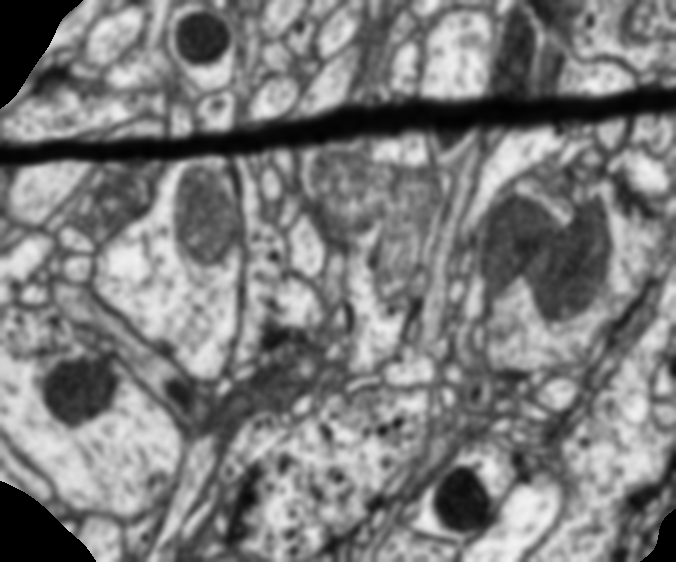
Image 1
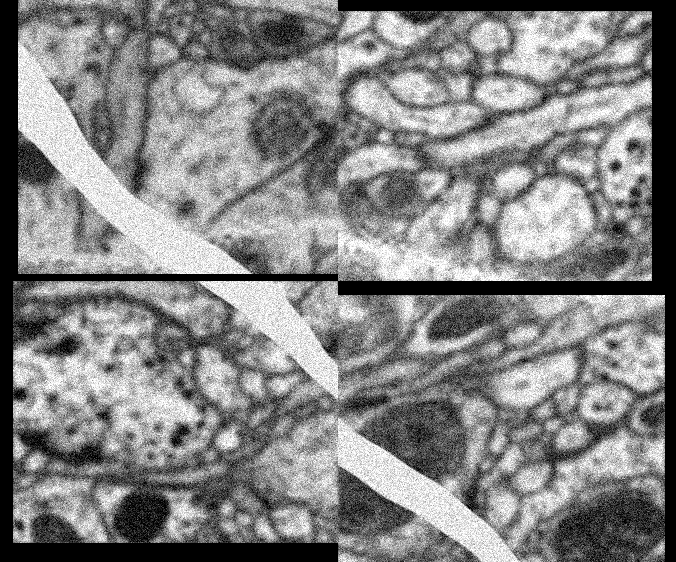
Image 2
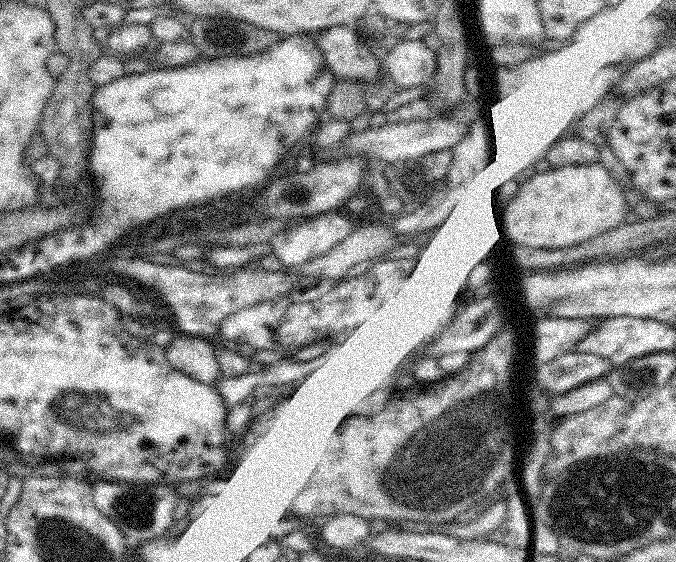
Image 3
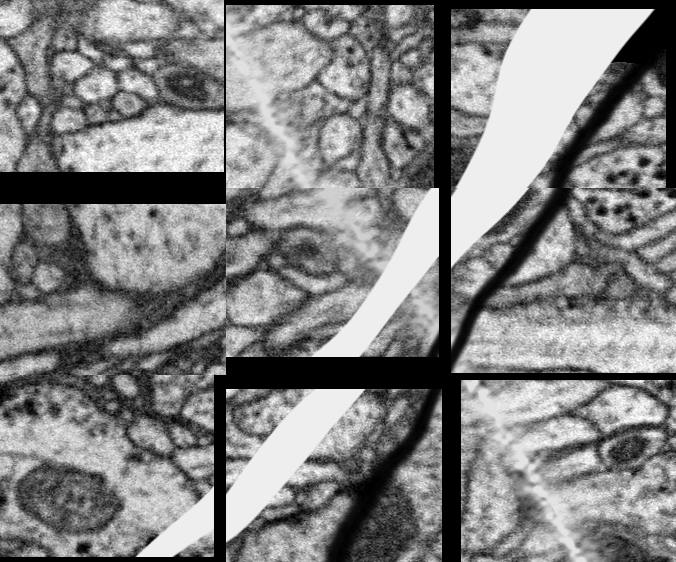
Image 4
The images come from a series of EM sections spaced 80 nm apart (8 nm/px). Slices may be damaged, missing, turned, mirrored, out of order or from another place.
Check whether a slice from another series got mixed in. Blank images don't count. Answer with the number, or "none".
none

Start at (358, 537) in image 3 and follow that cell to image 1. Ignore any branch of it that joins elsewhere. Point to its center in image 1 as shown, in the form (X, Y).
(559, 393)

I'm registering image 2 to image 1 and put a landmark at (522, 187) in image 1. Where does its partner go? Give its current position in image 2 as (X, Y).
(459, 410)

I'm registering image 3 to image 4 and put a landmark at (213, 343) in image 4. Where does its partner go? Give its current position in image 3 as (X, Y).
(252, 246)

